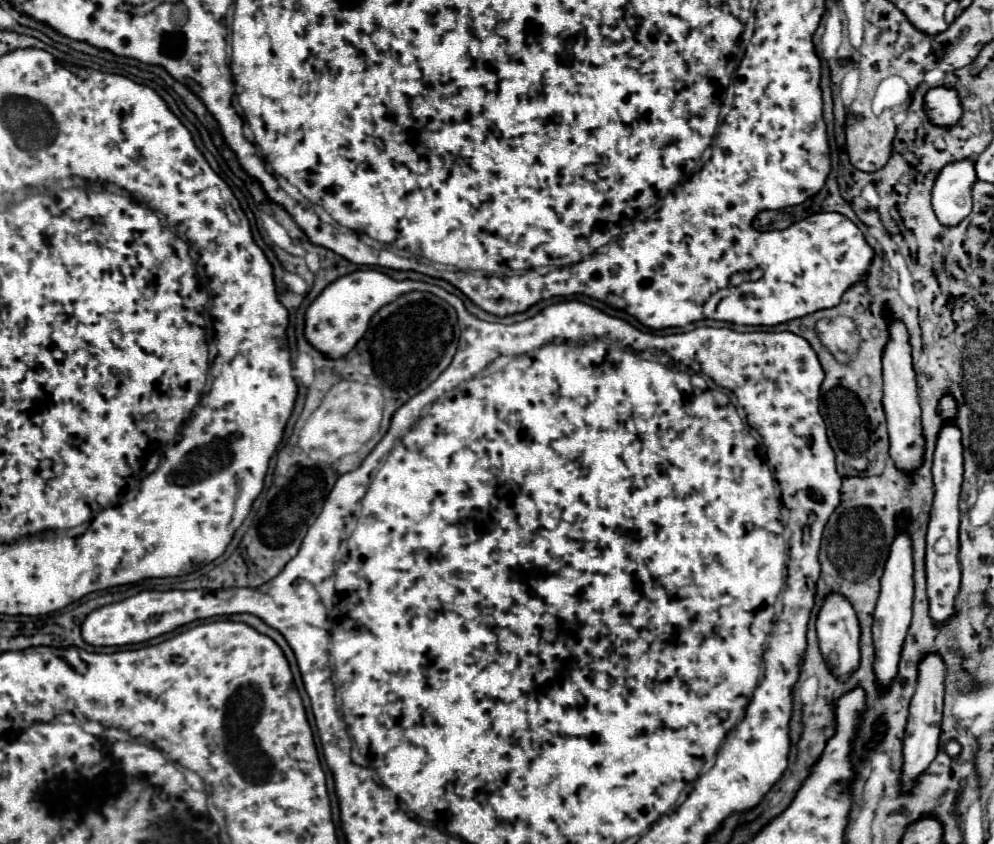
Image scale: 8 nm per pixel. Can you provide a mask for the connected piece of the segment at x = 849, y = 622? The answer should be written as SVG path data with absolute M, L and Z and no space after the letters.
M830 594L826 598L816 620L816 630L818 630L818 640L820 640L820 652L826 664L830 666L832 674L840 678L840 676L848 676L856 672L856 668L860 666L860 626L858 626L858 618L852 604L848 604L844 596Z

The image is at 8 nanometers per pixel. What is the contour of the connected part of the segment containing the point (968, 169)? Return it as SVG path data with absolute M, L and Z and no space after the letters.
M960 160L948 164L936 178L932 190L934 212L944 226L960 224L972 211L972 162Z

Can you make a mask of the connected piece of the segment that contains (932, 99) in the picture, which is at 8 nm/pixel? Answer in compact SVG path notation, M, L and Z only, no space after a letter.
M934 88L926 94L926 104L924 104L926 114L934 124L956 124L960 118L960 104L958 104L958 94L956 90L948 88Z

